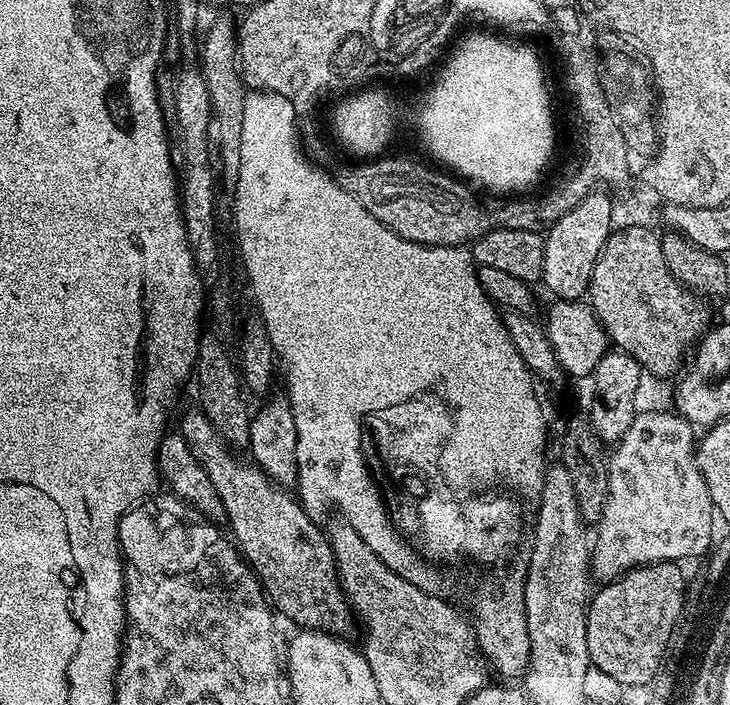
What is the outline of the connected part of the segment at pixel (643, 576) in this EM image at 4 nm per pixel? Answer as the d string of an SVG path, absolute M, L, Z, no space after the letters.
M676 562L645 564L595 589L586 620L591 667L610 674L614 682L625 686L653 683L656 661L680 605L680 583L686 577L680 568L683 567Z

